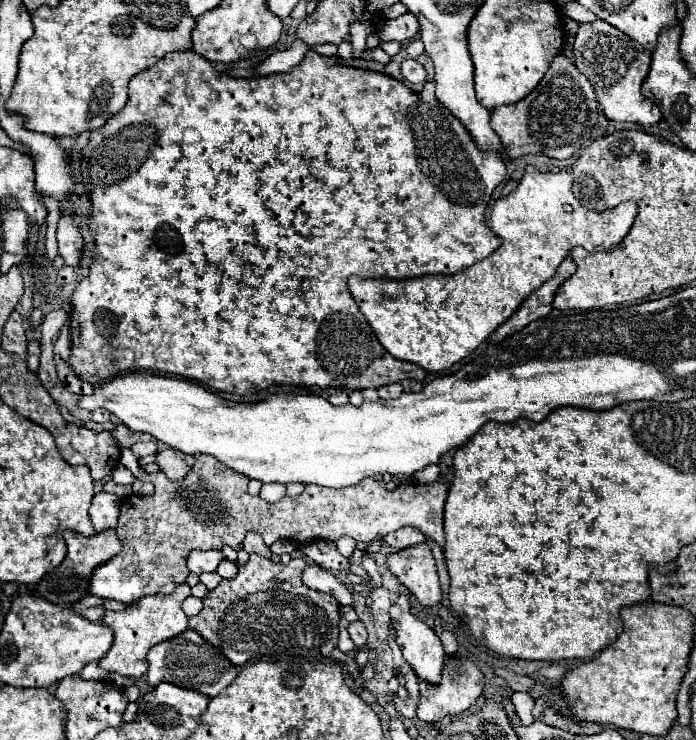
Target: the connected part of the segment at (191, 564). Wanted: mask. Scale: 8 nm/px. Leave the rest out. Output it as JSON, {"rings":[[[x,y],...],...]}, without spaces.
{"rings":[[[191,551],[187,559],[187,567],[191,573],[201,575],[205,571],[215,571],[223,559],[225,555],[221,551]]]}

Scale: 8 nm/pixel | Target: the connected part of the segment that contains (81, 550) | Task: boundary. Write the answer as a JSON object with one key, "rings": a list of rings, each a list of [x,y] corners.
{"rings":[[[107,529],[103,533],[97,533],[93,537],[83,537],[75,531],[63,531],[63,539],[67,543],[67,557],[65,561],[49,575],[45,575],[39,583],[37,583],[37,591],[43,599],[57,603],[57,605],[73,605],[77,601],[81,601],[87,595],[89,589],[89,575],[103,565],[105,561],[109,561],[111,557],[115,557],[121,551],[121,543],[117,539],[115,529]]]}

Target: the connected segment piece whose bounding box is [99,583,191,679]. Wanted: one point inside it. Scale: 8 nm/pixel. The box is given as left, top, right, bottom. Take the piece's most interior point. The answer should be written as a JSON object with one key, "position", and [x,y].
{"position":[154,618]}

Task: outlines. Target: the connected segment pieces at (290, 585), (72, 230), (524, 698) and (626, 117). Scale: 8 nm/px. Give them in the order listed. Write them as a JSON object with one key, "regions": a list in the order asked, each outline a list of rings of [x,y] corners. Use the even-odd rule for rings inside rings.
{"regions":[[[[251,555],[247,565],[231,581],[207,593],[199,615],[189,619],[191,631],[215,645],[235,667],[255,661],[321,661],[333,659],[345,663],[351,677],[357,679],[357,663],[337,649],[339,605],[331,595],[313,591],[301,583],[305,559],[293,557],[287,565],[273,563],[267,557]],[[279,577],[281,581],[273,581]]],[[[63,213],[59,219],[57,243],[59,243],[59,253],[65,259],[65,265],[79,267],[85,243],[83,243],[83,235],[79,233],[79,227],[75,225],[75,217],[71,213]]],[[[513,693],[511,695],[511,703],[515,705],[515,711],[519,713],[521,721],[523,723],[533,723],[533,715],[531,715],[531,709],[533,709],[533,697],[529,693]]],[[[595,19],[593,23],[581,23],[575,33],[575,65],[591,81],[597,93],[597,101],[611,121],[631,121],[637,125],[655,125],[661,121],[659,105],[641,93],[641,85],[647,79],[651,65],[651,51],[641,47],[637,41],[609,25],[607,21]]]]}

